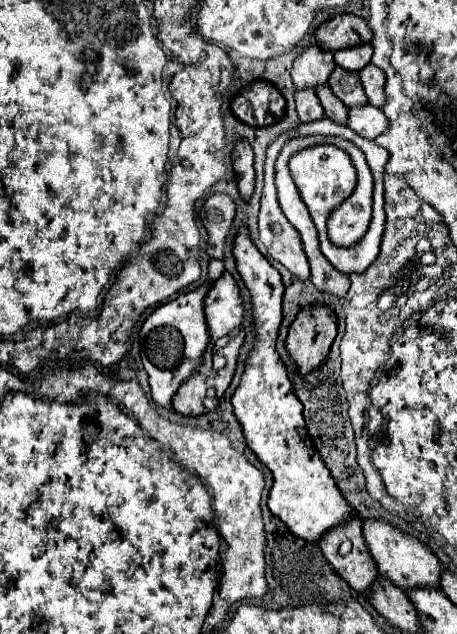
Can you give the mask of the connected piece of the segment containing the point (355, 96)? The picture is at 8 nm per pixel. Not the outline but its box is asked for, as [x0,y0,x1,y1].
[328,66,368,108]

